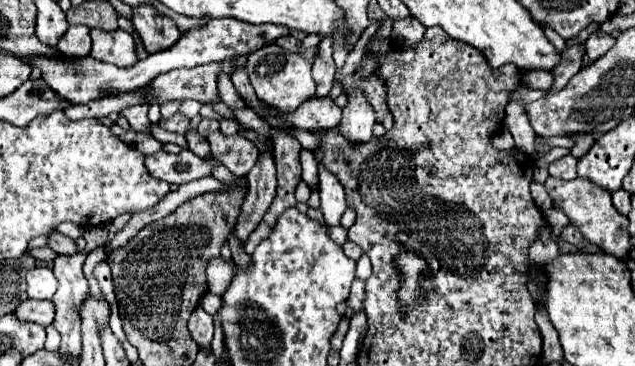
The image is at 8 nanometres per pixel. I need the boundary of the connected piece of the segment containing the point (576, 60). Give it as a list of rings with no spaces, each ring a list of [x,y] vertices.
[[[571,45],[563,51],[561,63],[553,69],[555,83],[549,91],[557,91],[557,89],[563,89],[567,85],[567,81],[581,69],[583,55],[585,55],[585,45]]]

